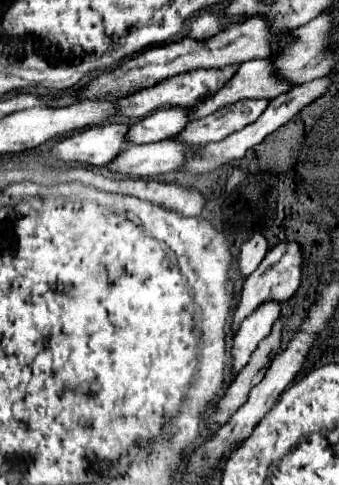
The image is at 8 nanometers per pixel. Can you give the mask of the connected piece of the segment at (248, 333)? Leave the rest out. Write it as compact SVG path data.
M268 301L266 305L260 305L252 317L246 317L234 337L232 345L232 367L230 373L236 377L244 365L248 365L250 355L258 349L260 341L270 335L274 321L280 317L280 303Z

